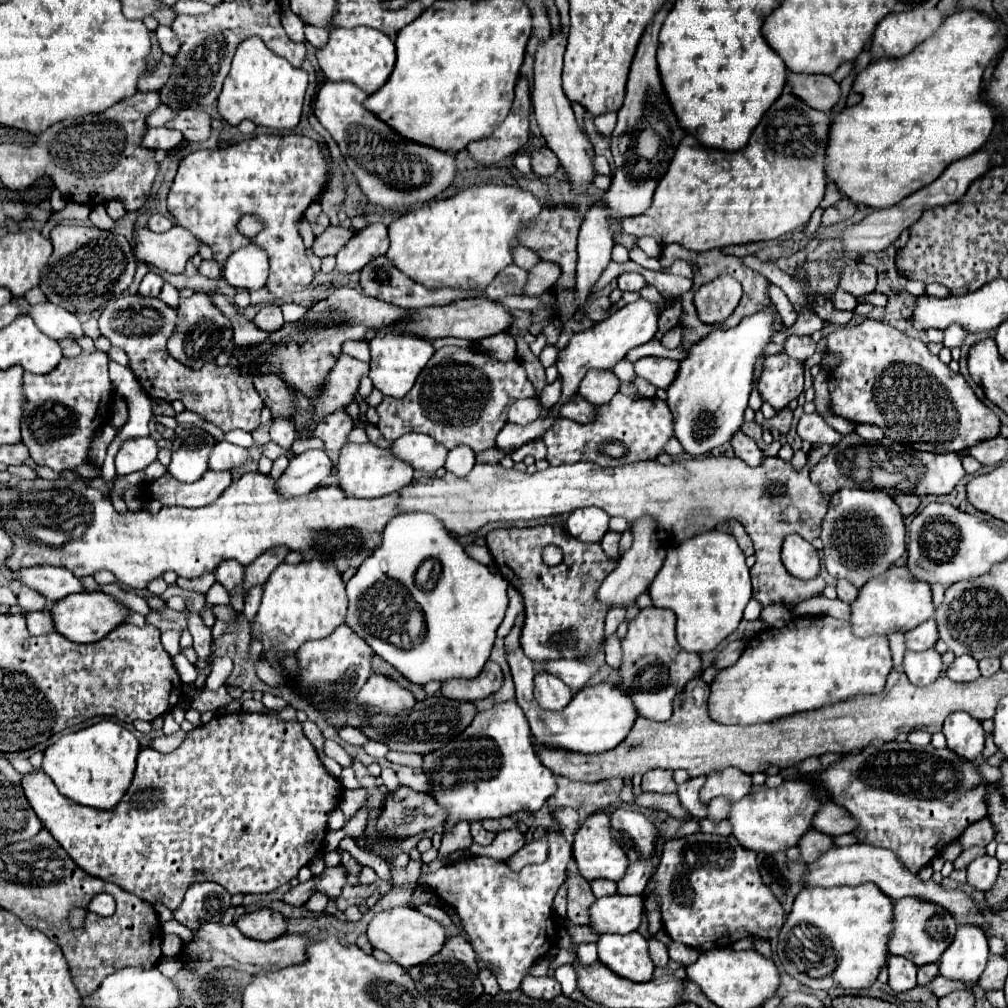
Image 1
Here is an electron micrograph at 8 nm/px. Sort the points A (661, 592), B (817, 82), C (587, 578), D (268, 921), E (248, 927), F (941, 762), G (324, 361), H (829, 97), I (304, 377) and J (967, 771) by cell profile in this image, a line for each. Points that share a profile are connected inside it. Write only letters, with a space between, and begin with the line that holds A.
A
B H
C
D E
F J
G I

